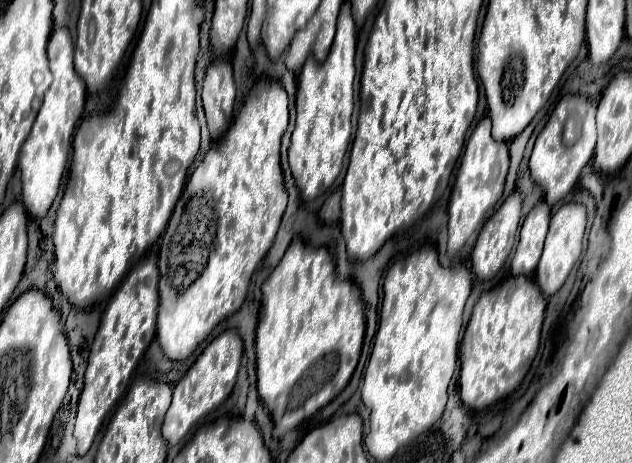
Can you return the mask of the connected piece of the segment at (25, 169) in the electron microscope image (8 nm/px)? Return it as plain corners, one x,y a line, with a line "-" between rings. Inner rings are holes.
59,28
51,34
47,54
49,54
49,66
53,72
53,82
45,94
45,100
37,114
33,130
23,142
21,154
19,154
23,204
27,212
35,218
43,218
47,214
47,210
51,208
59,192
61,176
63,176
63,170
71,152
71,136
85,106
85,82
77,76
73,68
73,50
75,46
67,28

